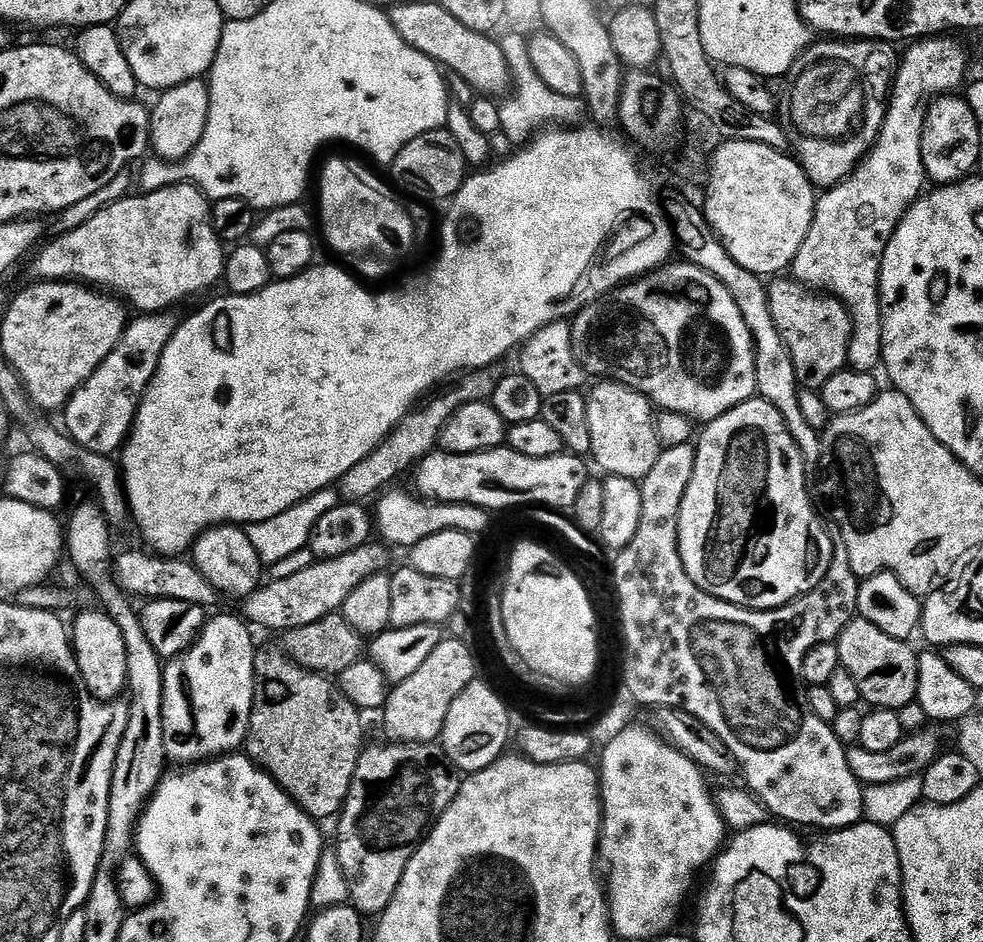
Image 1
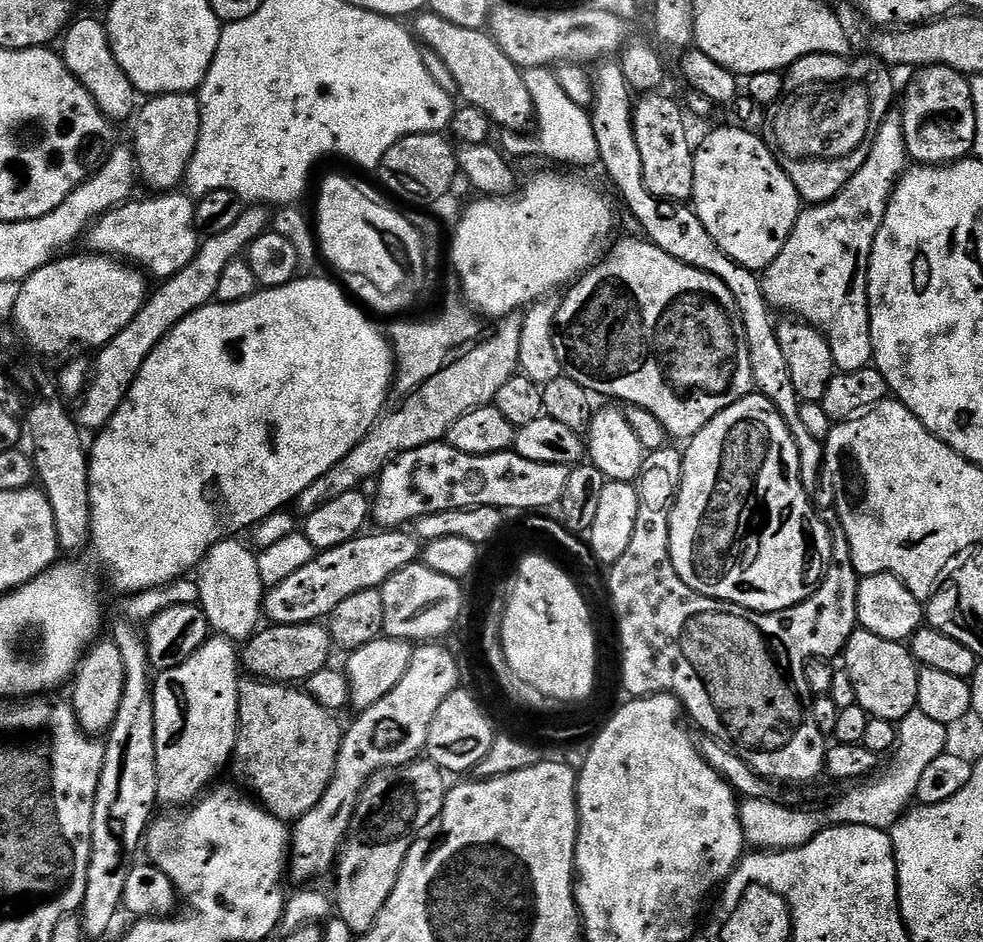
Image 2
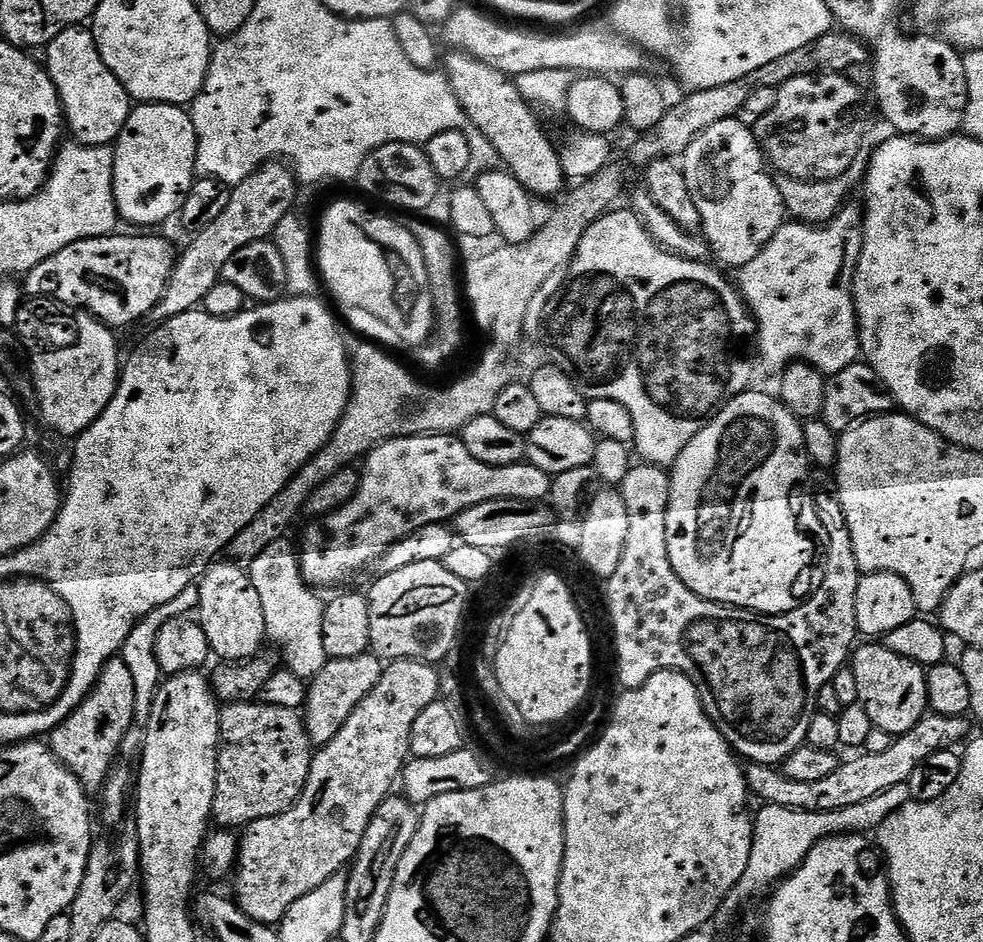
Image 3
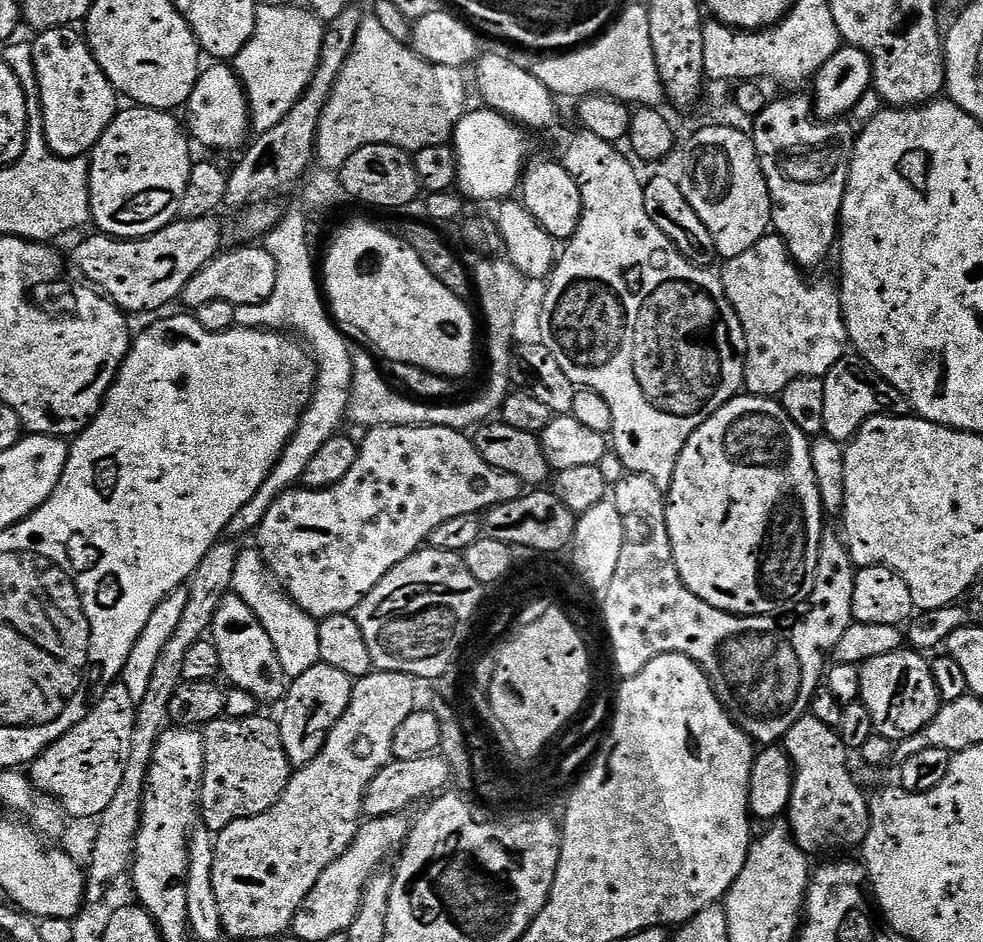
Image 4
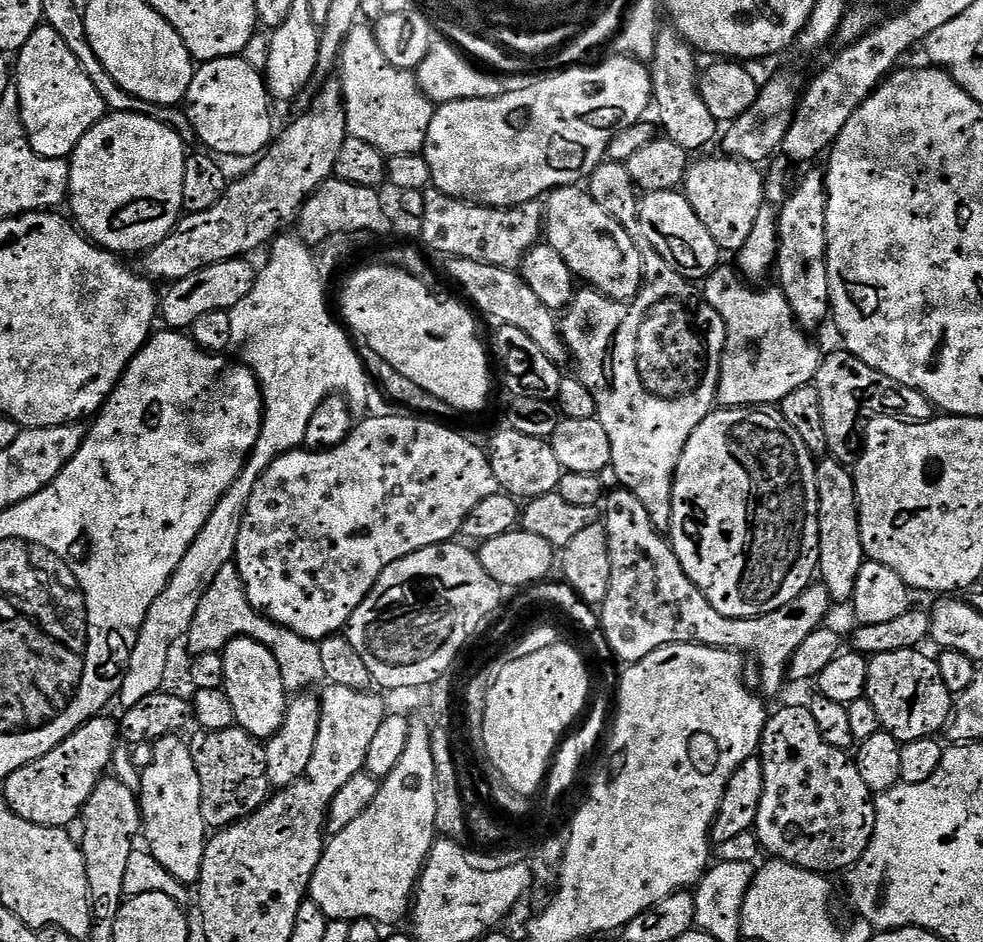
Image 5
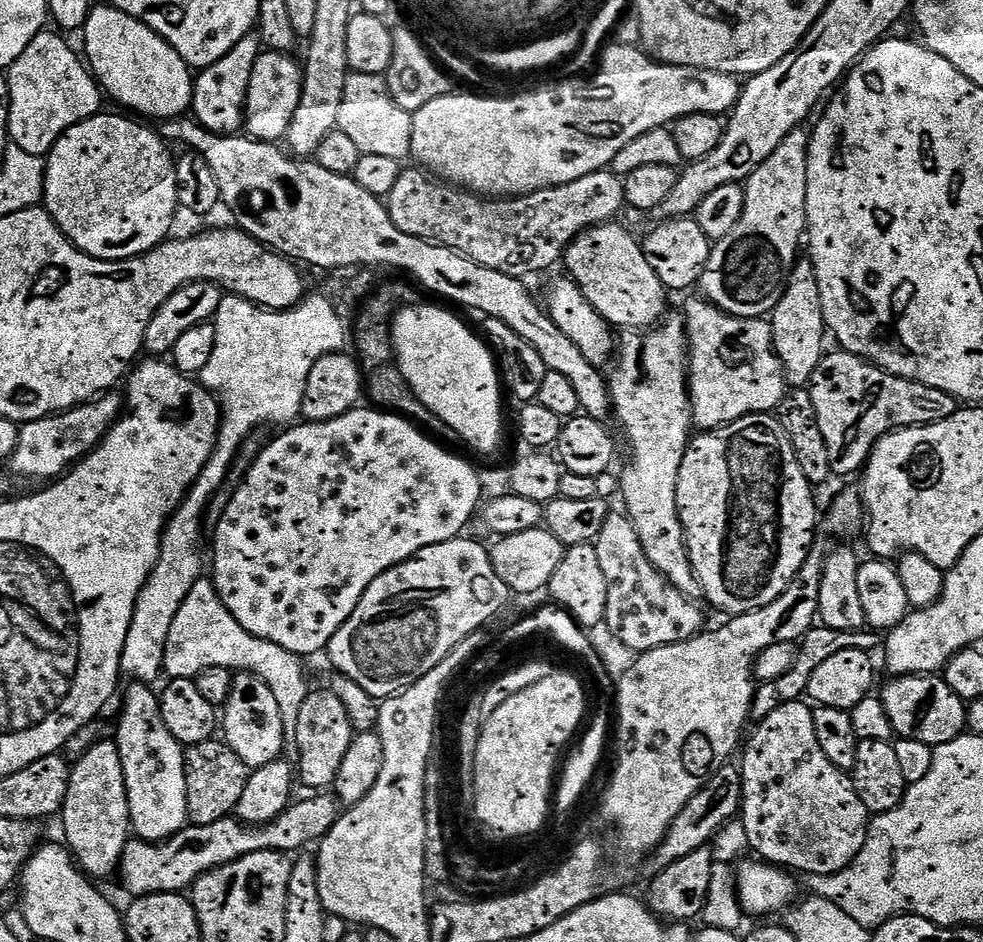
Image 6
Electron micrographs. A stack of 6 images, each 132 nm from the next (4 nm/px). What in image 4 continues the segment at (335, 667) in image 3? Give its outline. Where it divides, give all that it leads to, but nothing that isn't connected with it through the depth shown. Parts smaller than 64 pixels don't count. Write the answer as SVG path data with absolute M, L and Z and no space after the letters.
M315 664L306 670L306 674L295 677L289 683L284 698L278 723L282 750L293 766L303 766L313 760L322 750L330 730L346 714L346 706L350 706L353 677L342 674L342 670L334 670L329 664Z

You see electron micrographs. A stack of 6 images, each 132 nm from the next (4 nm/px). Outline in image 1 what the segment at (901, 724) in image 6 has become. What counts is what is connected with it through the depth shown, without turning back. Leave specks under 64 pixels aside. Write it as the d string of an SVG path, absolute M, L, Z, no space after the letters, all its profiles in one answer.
M854 618L840 632L835 641L840 655L840 667L854 678L860 691L860 699L872 708L891 708L898 710L902 706L913 703L918 690L917 649L911 648L908 640L890 638L883 630L878 630L874 622Z

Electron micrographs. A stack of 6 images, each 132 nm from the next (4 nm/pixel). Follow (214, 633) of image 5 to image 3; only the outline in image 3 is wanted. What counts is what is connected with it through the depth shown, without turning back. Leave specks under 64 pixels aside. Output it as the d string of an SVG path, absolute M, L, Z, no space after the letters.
M285 538L266 546L258 558L254 558L248 565L248 576L254 582L254 590L258 590L258 598L262 601L262 615L266 618L267 639L272 640L280 646L283 663L298 678L305 682L311 681L312 677L317 676L323 668L328 665L328 655L326 654L326 645L322 642L322 614L324 613L325 601L319 600L315 596L307 580L304 578L304 571L300 568L300 557L295 543L291 544L291 539Z

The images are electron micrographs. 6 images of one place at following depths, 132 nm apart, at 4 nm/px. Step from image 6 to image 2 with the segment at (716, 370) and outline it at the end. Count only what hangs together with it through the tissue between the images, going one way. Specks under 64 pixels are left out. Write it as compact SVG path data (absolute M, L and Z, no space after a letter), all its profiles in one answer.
M889 114L882 122L862 170L850 178L848 185L833 200L805 207L801 211L786 246L782 246L782 254L778 254L776 261L762 273L760 285L769 305L776 310L781 308L784 314L791 314L817 328L828 340L837 372L862 370L873 363L868 313L868 259L872 257L874 238L884 225L888 200L896 188L896 181L904 175L909 164L901 117Z

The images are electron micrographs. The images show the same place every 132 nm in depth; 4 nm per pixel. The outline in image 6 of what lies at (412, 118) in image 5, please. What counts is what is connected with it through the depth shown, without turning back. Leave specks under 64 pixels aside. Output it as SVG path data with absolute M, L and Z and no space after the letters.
M352 72L346 82L344 101L340 111L338 125L347 136L358 145L361 154L382 154L385 158L403 161L412 150L412 113L398 106L391 93L388 92L388 82L384 76L371 76L362 72Z

